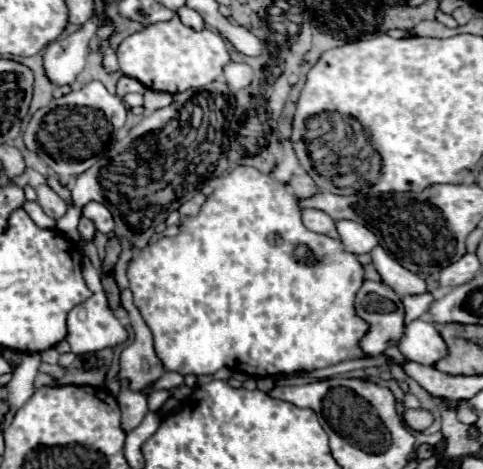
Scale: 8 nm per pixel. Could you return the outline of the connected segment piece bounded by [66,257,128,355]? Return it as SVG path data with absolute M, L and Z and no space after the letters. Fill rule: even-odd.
M84 257L84 261L82 261L82 275L84 275L84 281L86 281L88 289L94 291L94 295L88 301L76 305L68 313L68 337L66 337L66 341L70 343L70 349L76 355L100 351L100 349L106 349L106 347L116 347L116 345L120 345L128 339L126 327L116 319L114 311L108 305L106 293L104 293L102 283L100 283L100 271L90 263L88 257Z

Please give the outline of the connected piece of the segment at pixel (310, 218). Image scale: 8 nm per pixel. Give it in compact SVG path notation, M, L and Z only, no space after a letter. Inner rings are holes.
M304 209L302 221L304 221L304 225L306 225L310 231L338 239L338 231L336 231L334 219L332 219L330 215L326 215L324 211L318 211L318 209Z

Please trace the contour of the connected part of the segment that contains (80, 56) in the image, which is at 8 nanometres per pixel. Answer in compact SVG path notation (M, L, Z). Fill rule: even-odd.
M96 17L84 23L78 33L72 33L64 39L58 39L46 47L44 53L44 73L48 81L56 87L70 85L76 81L84 69L88 55L88 41L96 33Z

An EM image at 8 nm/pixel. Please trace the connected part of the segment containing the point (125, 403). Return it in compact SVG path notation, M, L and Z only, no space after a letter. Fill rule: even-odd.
M120 381L120 393L118 393L118 405L122 411L122 427L124 431L132 431L140 425L140 421L148 413L148 395L144 391L132 391L128 387L128 381Z

